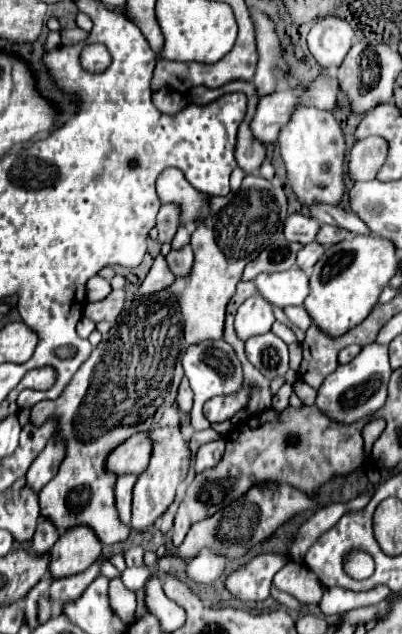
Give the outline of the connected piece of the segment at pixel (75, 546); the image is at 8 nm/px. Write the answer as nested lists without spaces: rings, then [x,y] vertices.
[[[77,526],[77,530],[63,534],[49,550],[49,576],[57,580],[85,572],[101,558],[101,550],[103,546],[97,542],[97,538],[93,538],[93,530]]]

